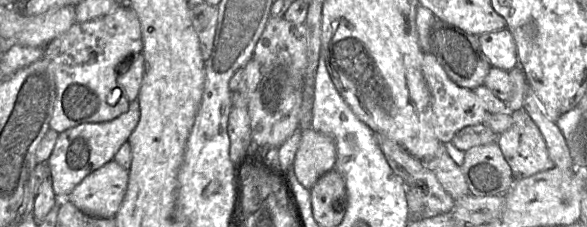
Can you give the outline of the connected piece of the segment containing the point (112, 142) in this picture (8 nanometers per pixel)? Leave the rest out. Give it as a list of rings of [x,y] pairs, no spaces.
[[[136,99],[130,103],[127,112],[111,121],[82,123],[59,133],[48,160],[49,175],[55,195],[59,199],[67,198],[86,176],[113,160],[120,147],[129,140],[138,125],[140,114],[140,104]]]

